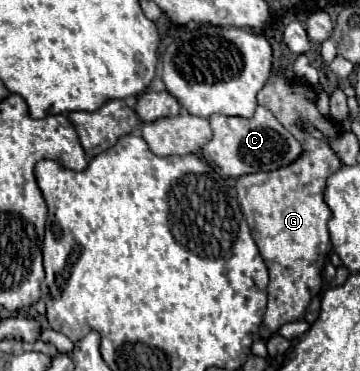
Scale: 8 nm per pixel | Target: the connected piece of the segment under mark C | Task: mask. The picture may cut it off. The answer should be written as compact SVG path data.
M256 109L254 117L226 117L226 115L210 115L212 139L202 147L204 159L218 167L224 177L242 177L256 171L272 171L292 163L300 153L300 143L276 121L276 117L268 109Z

